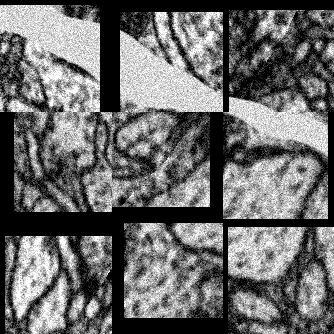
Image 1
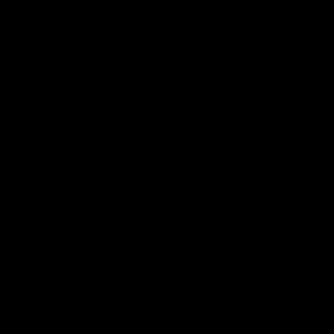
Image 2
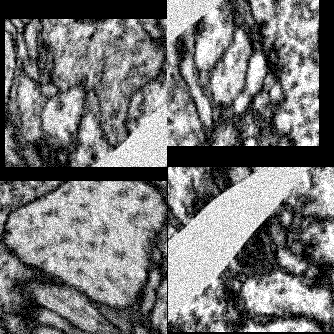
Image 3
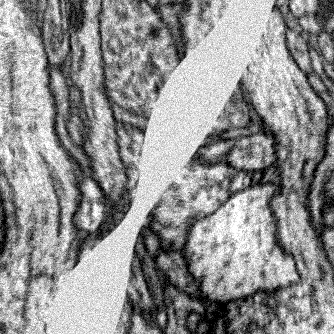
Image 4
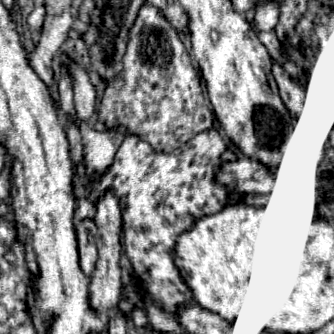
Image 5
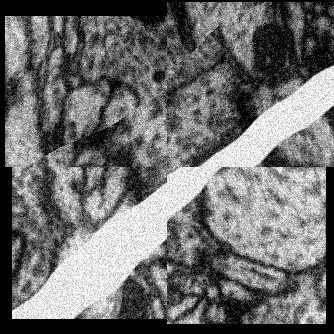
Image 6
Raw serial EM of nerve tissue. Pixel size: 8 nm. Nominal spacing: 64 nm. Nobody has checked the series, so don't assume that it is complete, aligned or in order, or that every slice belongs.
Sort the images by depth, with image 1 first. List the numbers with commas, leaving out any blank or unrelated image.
1, 3, 6, 5, 4

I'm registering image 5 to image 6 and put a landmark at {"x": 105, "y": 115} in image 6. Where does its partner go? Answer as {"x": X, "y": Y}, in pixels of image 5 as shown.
{"x": 117, "y": 155}

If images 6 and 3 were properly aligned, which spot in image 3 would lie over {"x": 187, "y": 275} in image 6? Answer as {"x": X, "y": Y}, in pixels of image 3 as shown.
{"x": 305, "y": 107}

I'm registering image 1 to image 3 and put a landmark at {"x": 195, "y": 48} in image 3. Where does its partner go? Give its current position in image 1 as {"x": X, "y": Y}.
{"x": 17, "y": 279}

